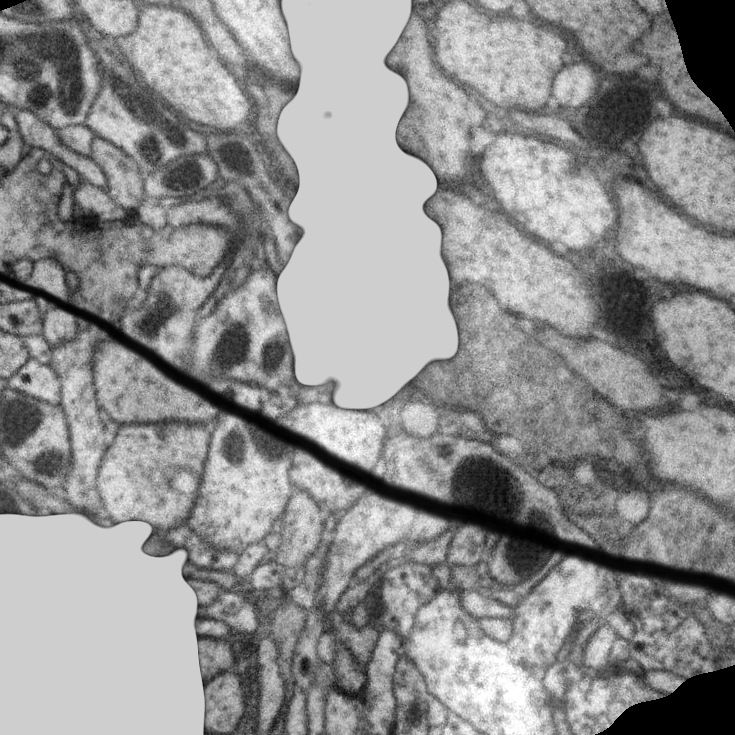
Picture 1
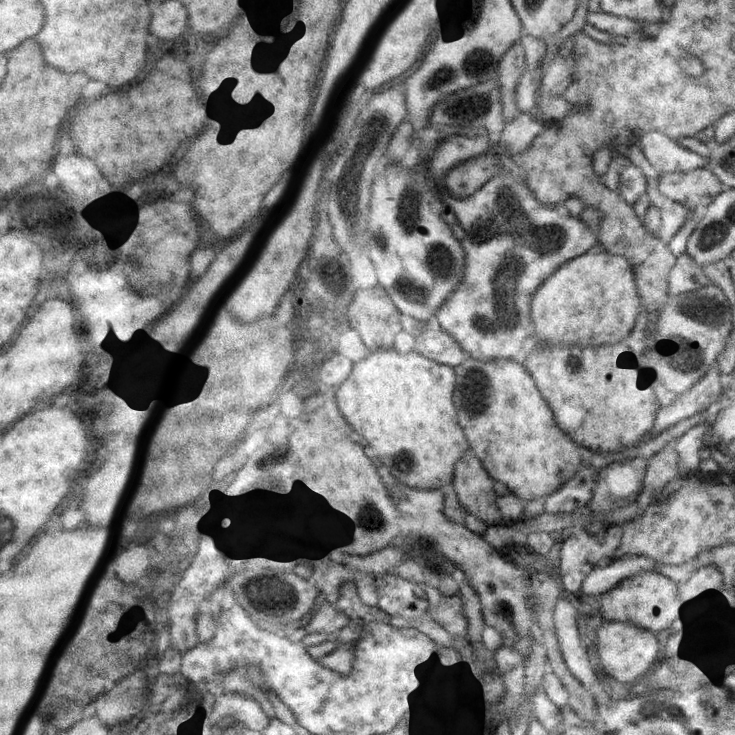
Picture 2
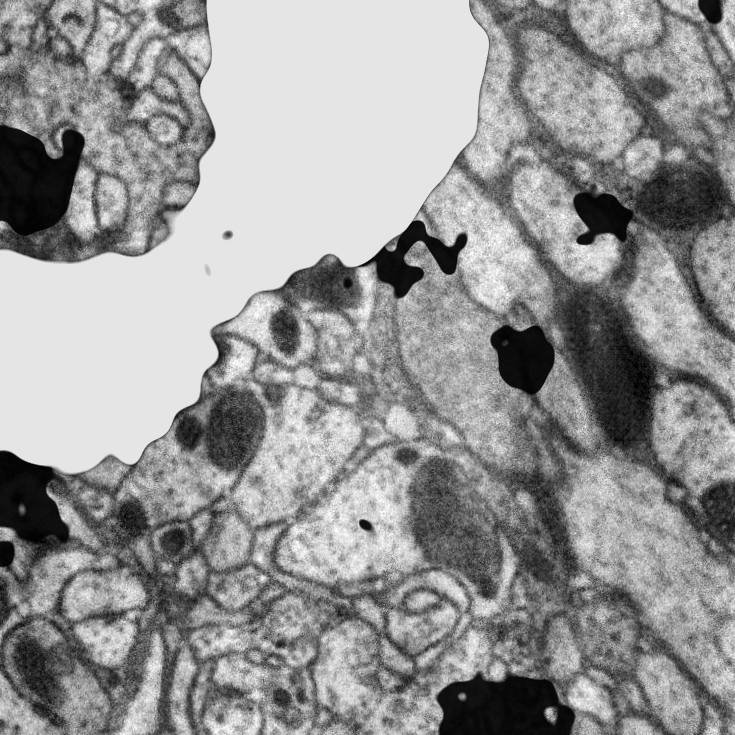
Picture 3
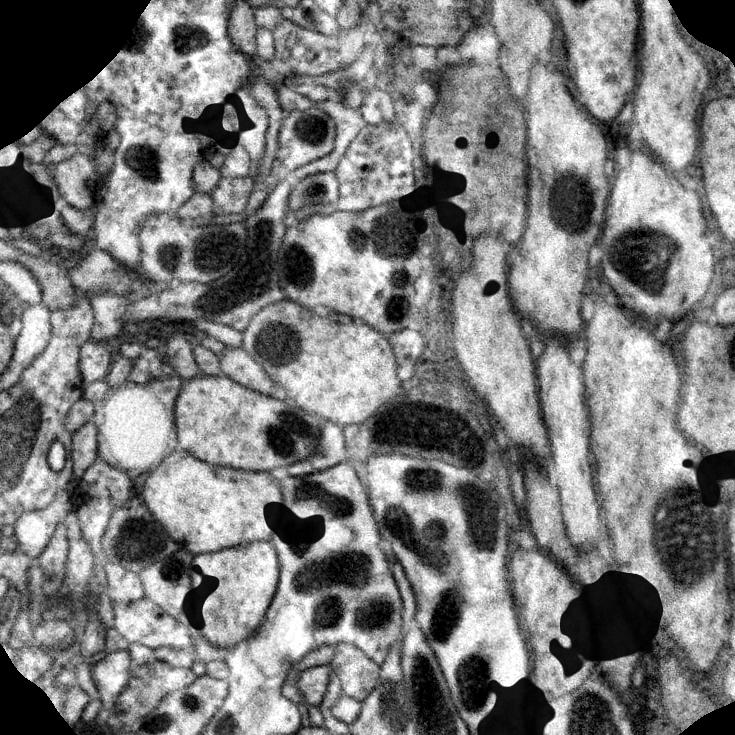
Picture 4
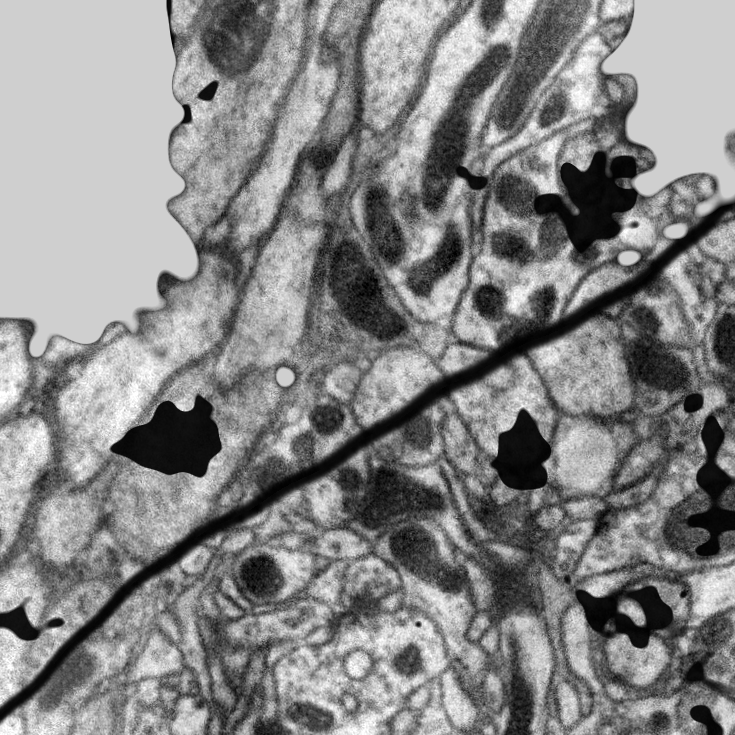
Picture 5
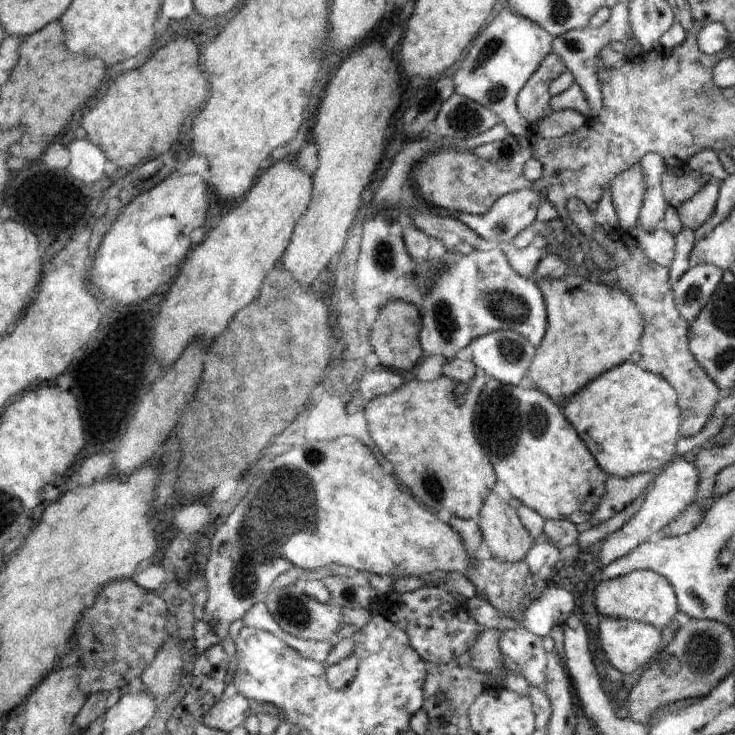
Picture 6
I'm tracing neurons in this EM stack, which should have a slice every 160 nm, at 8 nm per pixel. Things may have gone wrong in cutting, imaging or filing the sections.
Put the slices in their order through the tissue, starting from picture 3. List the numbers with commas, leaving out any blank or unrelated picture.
3, 6, 1, 2, 5, 4

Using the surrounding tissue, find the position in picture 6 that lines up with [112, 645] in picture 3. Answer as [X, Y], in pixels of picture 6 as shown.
[622, 645]

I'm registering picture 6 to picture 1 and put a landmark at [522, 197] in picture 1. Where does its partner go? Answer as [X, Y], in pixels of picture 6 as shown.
[159, 250]

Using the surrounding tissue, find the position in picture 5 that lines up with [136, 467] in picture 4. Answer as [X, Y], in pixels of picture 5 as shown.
[603, 421]

